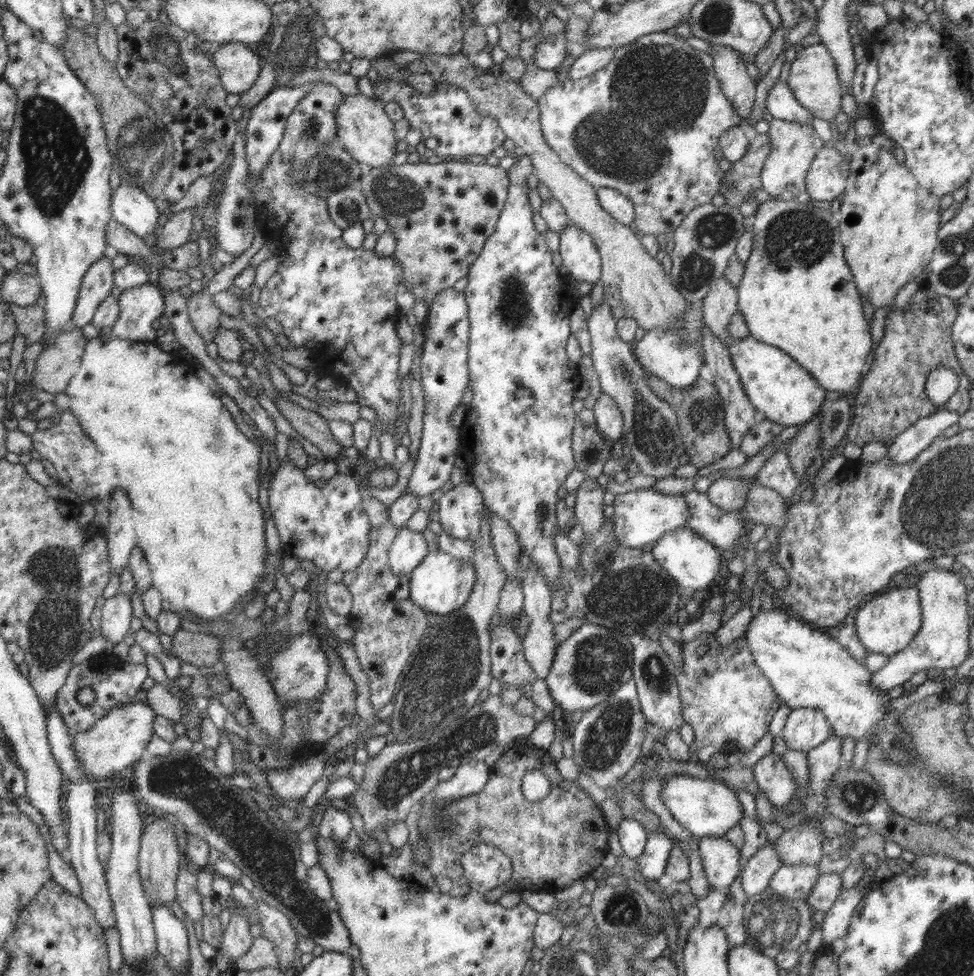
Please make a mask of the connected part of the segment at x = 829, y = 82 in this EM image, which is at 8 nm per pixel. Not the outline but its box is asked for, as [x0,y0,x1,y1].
[787,43,844,122]

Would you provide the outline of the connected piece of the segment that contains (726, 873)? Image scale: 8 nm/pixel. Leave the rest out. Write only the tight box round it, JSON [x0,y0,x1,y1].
[700,836,740,890]

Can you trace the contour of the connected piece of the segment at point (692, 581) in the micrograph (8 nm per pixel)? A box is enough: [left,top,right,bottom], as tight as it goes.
[651,526,720,592]

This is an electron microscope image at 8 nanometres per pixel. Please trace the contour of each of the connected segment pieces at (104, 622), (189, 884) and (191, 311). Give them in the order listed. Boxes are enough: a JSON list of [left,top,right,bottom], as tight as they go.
[[98,593,133,644],[175,868,205,923],[186,291,222,343]]

